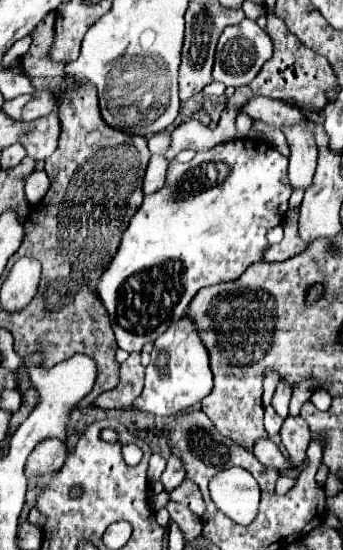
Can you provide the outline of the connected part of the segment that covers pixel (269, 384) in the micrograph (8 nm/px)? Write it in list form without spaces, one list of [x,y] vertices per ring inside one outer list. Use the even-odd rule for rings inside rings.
[[[266,371],[266,375],[264,375],[264,397],[262,397],[264,399],[264,407],[270,405],[278,381],[280,381],[280,375],[276,371]]]

